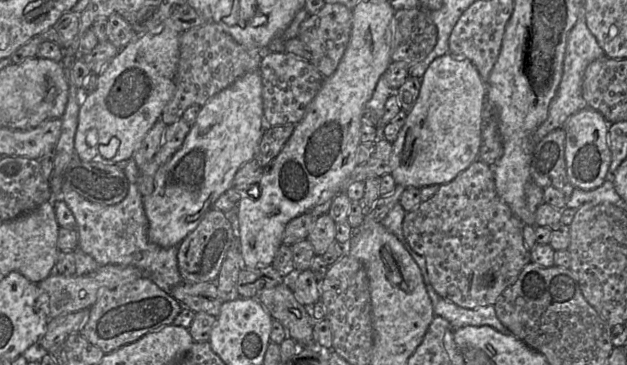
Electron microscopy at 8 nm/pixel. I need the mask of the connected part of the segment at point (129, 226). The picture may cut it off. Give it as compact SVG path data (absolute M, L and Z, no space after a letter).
M134 158L116 163L128 180L128 192L125 198L115 205L100 205L90 202L72 189L62 190L62 199L72 211L78 233L78 248L92 256L101 265L129 265L140 269L159 288L170 294L171 289L181 282L178 270L178 245L161 247L148 238L148 220L137 185L139 168Z

